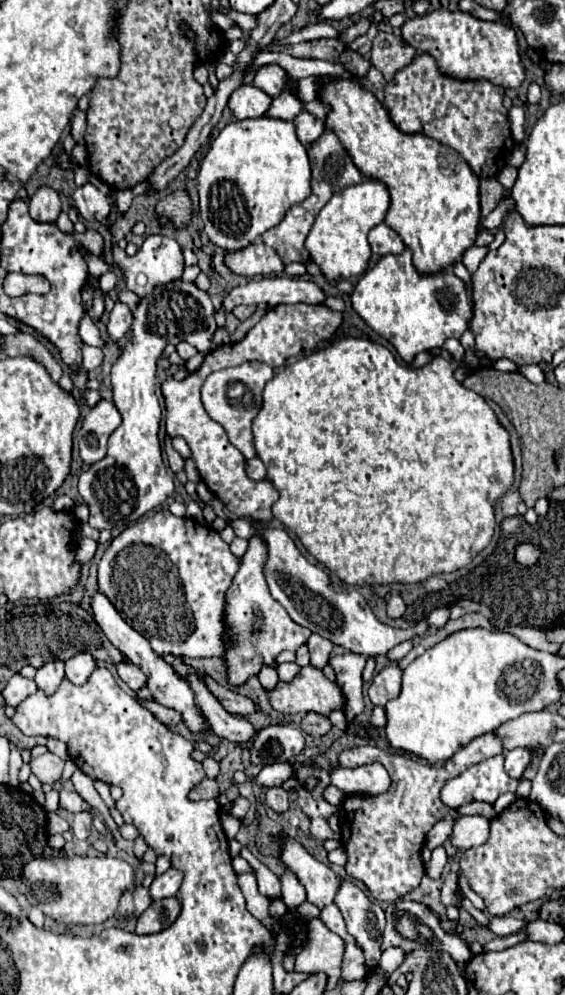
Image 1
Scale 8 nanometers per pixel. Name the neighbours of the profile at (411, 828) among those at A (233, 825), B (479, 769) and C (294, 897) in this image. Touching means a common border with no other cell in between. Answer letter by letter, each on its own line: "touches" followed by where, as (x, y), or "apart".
A: apart
B: touches (443, 801)
C: apart

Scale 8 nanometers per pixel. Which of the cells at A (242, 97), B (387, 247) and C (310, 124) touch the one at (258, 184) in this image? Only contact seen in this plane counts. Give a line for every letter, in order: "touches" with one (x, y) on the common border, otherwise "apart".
A: touches (250, 117)
B: apart
C: touches (297, 135)

